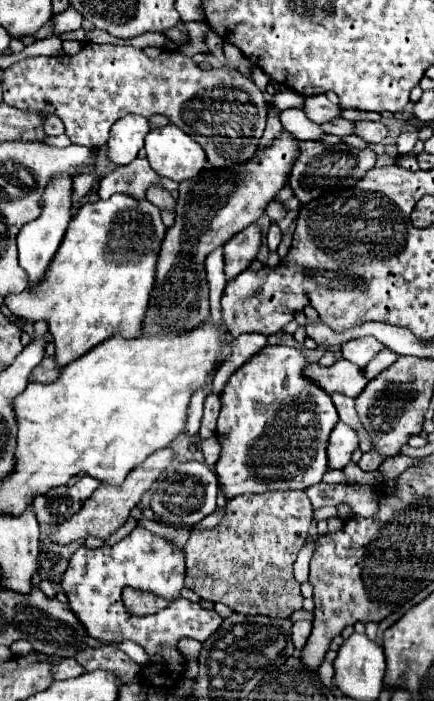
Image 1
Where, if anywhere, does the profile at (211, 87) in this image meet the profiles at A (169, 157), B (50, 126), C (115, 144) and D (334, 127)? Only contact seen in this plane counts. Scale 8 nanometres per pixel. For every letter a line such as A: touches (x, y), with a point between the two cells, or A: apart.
A: touches (193, 139)
B: touches (59, 120)
C: touches (120, 119)
D: apart

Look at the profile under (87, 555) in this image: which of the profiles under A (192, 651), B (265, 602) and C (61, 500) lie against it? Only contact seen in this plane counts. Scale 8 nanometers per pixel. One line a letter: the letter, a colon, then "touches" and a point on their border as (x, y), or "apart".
A: touches (179, 640)
B: touches (184, 567)
C: apart

